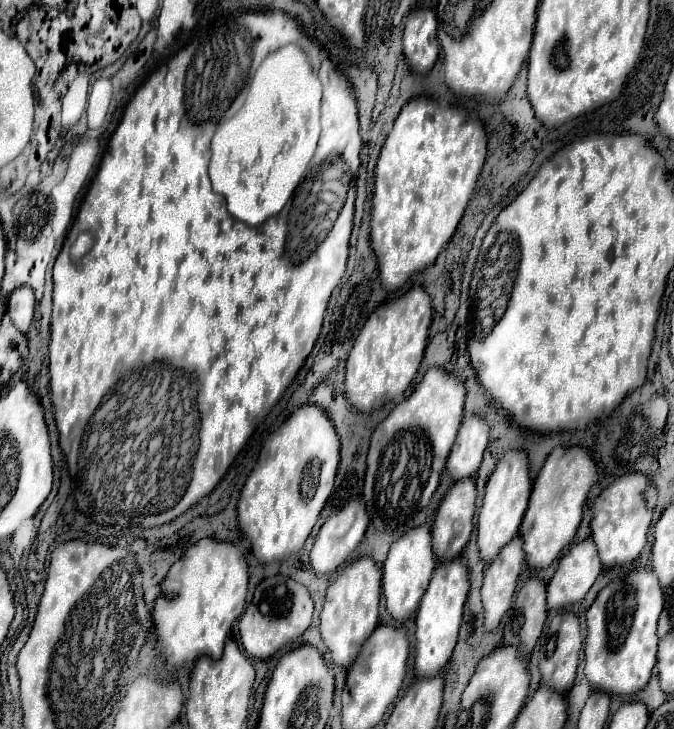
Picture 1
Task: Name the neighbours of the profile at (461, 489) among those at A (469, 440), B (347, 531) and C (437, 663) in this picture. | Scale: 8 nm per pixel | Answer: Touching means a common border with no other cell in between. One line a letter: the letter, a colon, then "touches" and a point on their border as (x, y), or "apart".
A: touches (464, 478)
B: apart
C: touches (448, 561)

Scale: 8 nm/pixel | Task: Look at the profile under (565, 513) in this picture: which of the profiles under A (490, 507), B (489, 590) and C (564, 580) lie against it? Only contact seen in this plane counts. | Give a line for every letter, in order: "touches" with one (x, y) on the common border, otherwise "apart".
A: touches (524, 514)
B: touches (523, 549)
C: touches (563, 552)

